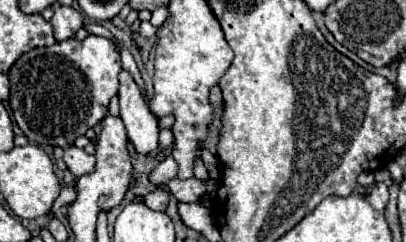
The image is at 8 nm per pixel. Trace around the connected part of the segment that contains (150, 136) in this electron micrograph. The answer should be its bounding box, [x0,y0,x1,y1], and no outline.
[117,69,159,153]

